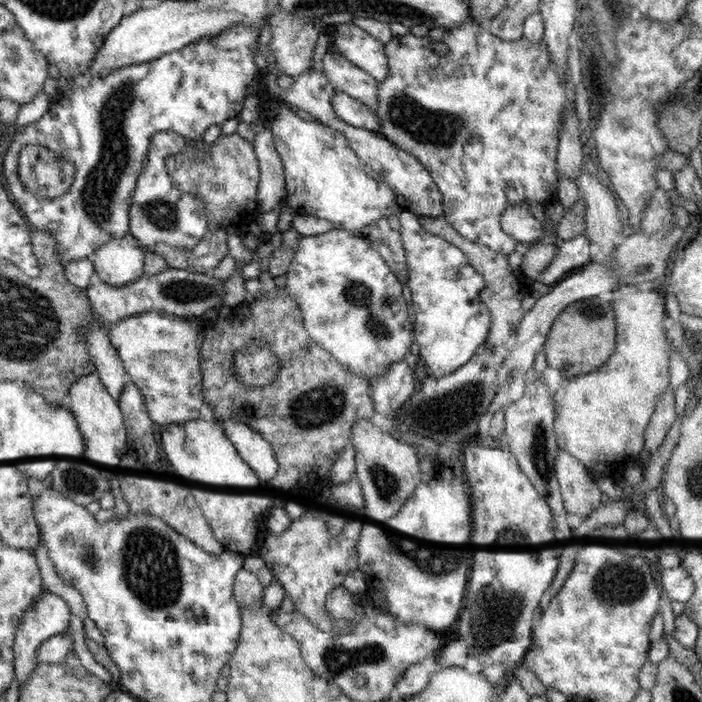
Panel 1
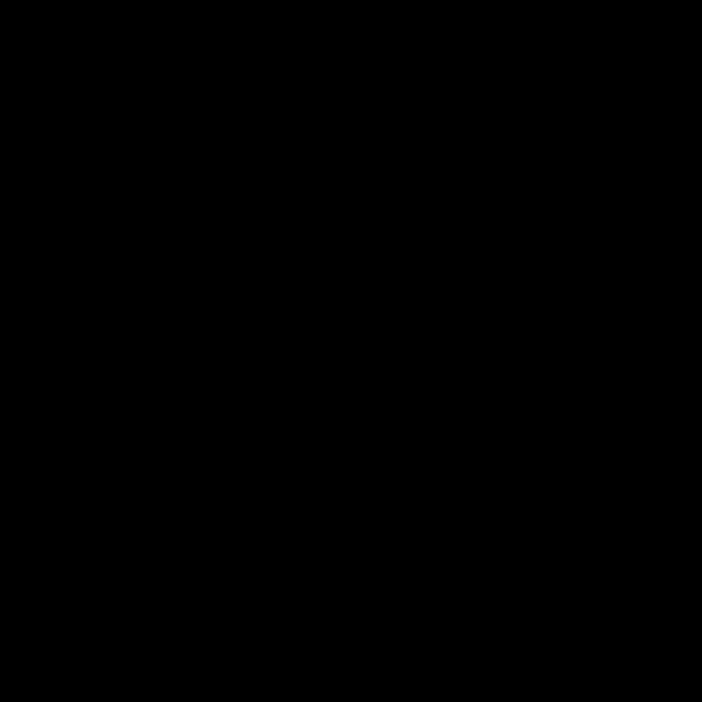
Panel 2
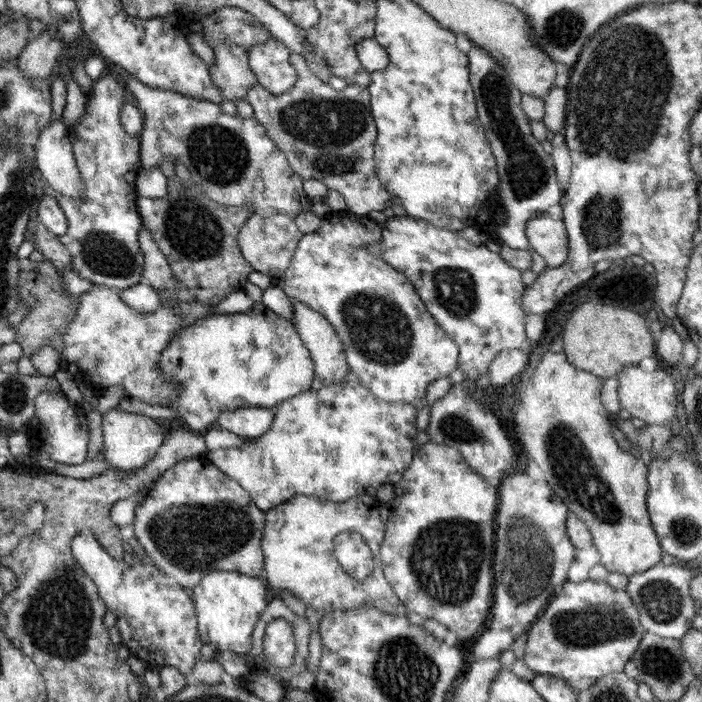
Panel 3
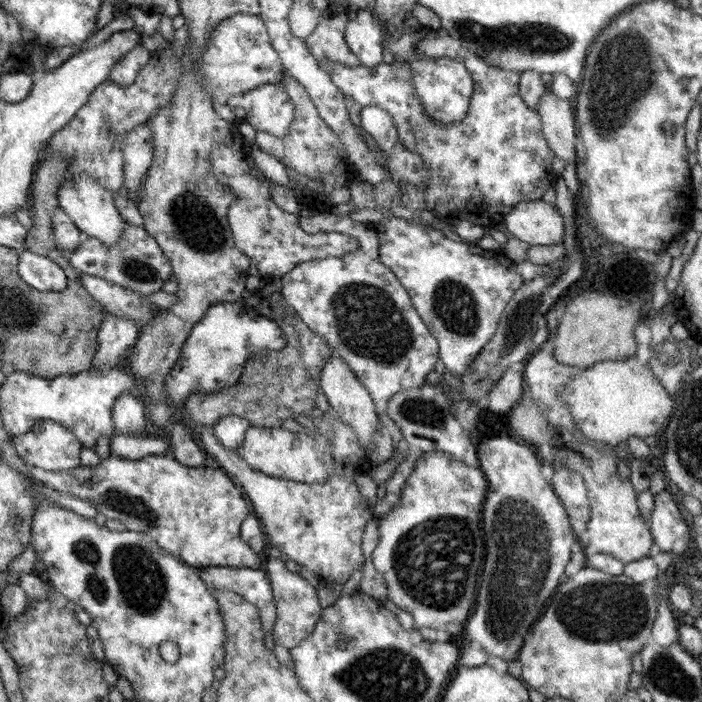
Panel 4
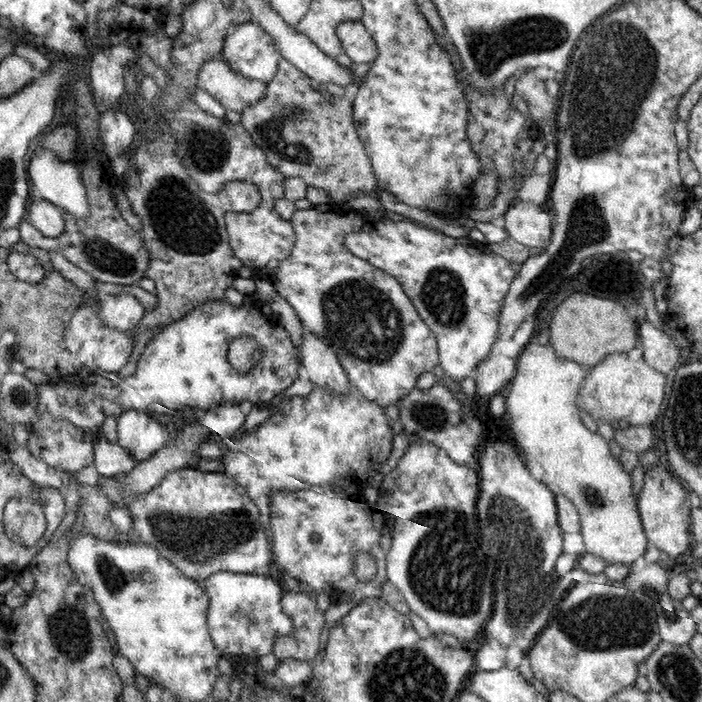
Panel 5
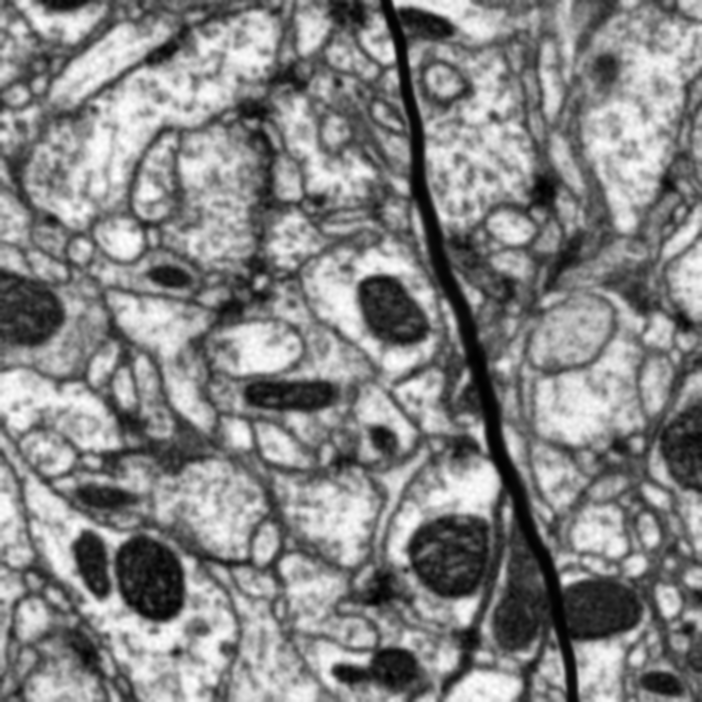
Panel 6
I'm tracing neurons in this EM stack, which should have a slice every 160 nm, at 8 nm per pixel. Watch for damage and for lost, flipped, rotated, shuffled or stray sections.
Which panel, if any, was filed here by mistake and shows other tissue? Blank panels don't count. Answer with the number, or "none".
none

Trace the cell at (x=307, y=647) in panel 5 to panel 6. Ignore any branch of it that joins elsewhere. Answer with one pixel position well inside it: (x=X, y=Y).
(x=313, y=586)

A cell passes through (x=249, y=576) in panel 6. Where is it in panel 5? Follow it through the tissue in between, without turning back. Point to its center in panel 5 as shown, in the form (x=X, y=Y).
(x=246, y=616)

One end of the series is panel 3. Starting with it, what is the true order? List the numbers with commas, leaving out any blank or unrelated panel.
3, 5, 4, 6, 1

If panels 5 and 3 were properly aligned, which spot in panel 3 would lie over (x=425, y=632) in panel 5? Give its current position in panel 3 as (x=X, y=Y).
(x=414, y=627)

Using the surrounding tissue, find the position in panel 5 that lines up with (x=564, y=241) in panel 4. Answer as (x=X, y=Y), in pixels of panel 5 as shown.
(x=553, y=236)

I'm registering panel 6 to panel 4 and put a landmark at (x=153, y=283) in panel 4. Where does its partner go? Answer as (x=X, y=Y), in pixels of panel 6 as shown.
(x=161, y=281)

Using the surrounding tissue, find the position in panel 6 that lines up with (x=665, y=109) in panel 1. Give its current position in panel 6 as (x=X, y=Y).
(x=656, y=106)

